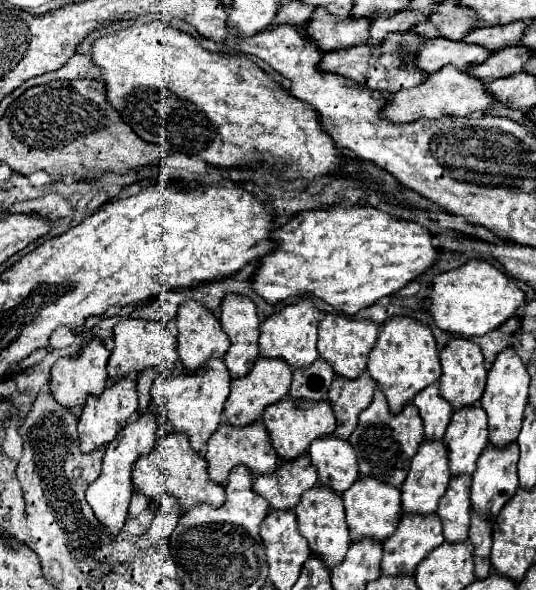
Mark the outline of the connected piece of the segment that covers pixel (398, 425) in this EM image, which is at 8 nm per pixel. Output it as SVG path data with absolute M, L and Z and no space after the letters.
M376 389L372 403L360 413L356 431L350 435L348 441L356 449L358 467L360 467L362 477L372 475L384 483L400 487L406 479L410 461L416 455L418 445L424 441L422 419L418 415L414 403L408 403L408 407L404 407L404 411L400 411L400 415L392 415L392 411L388 411L388 401L384 399L384 393L380 389Z

